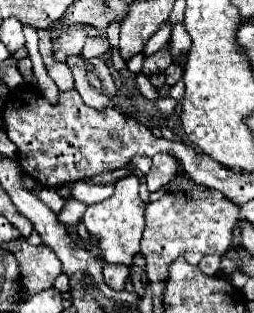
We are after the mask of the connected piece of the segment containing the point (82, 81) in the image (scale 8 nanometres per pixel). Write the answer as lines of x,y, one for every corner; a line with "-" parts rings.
79,55
67,63
75,77
75,89
79,91
85,105
95,107
99,111
107,107
115,107
115,83
111,77
111,69
103,59
81,59

